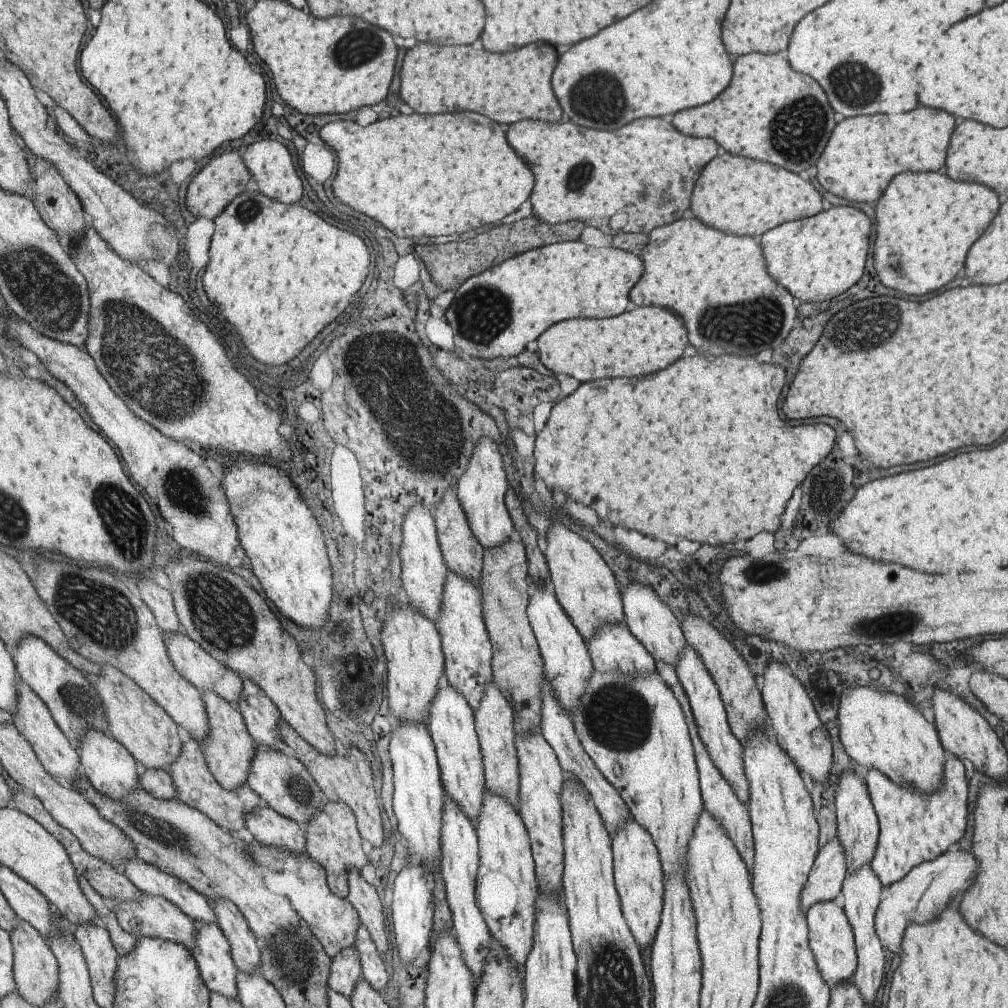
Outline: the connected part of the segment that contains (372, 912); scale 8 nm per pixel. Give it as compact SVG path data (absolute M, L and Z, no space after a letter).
M356 867L348 868L349 894L347 899L354 905L379 953L388 949L389 942L384 929L384 915L382 913L382 902L374 885L368 883Z

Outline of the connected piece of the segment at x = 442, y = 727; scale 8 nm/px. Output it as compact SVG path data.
M444 683L442 690L430 706L428 724L434 744L437 745L438 760L448 797L452 797L468 814L475 828L482 803L485 802L484 757L481 753L480 737L477 735L476 715L468 701L450 684Z

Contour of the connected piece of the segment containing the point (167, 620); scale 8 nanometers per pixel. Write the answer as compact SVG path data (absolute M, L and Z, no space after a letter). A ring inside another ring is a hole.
M144 578L138 584L138 592L142 600L150 604L154 616L158 616L158 624L164 632L170 634L182 631L182 623L179 621L170 590L162 589L156 582Z

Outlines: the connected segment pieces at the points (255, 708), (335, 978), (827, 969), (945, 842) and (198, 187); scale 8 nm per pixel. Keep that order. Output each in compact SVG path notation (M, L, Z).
M243 678L243 680L244 692L238 704L240 710L242 710L244 722L246 722L246 726L248 726L248 732L250 732L254 740L258 740L259 746L262 745L264 748L270 747L271 749L276 749L277 751L289 752L279 731L281 712L278 710L278 707L255 682L252 682L252 680L246 678Z
M355 946L348 947L332 960L332 974L328 986L332 990L351 998L356 983L362 978L359 952Z
M834 901L819 902L806 912L809 928L809 945L818 970L831 990L840 983L851 980L857 967L857 950L854 933L843 908Z
M945 751L945 771L943 787L938 793L927 795L918 789L896 785L883 772L870 769L866 778L867 789L879 820L879 841L873 861L869 864L882 886L890 886L903 876L906 876L914 867L923 862L933 861L940 855L948 852L950 846L957 846L959 840L966 834L968 826L968 781L964 764L951 752Z
M231 150L227 154L212 156L210 162L192 178L186 195L188 220L198 217L216 219L224 208L246 190L246 184L250 182L252 173L247 168L244 158L241 158L237 152L238 150Z

